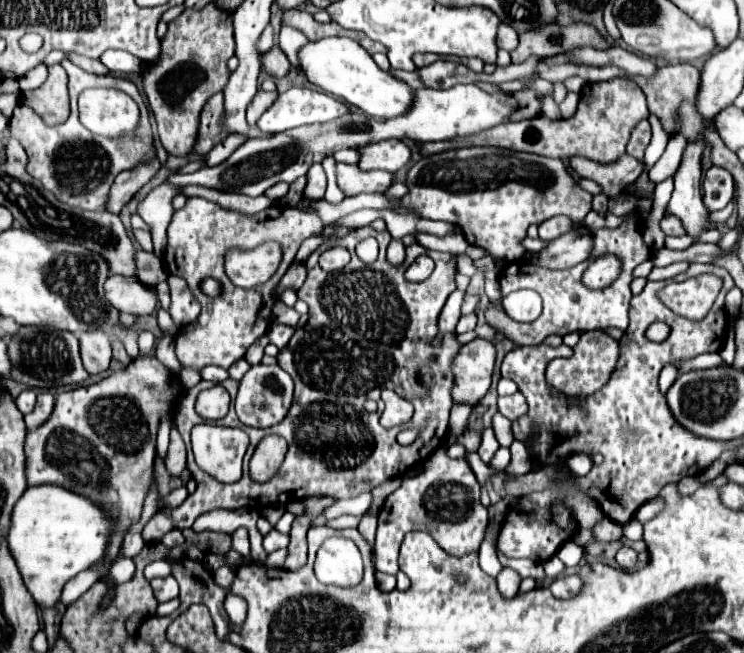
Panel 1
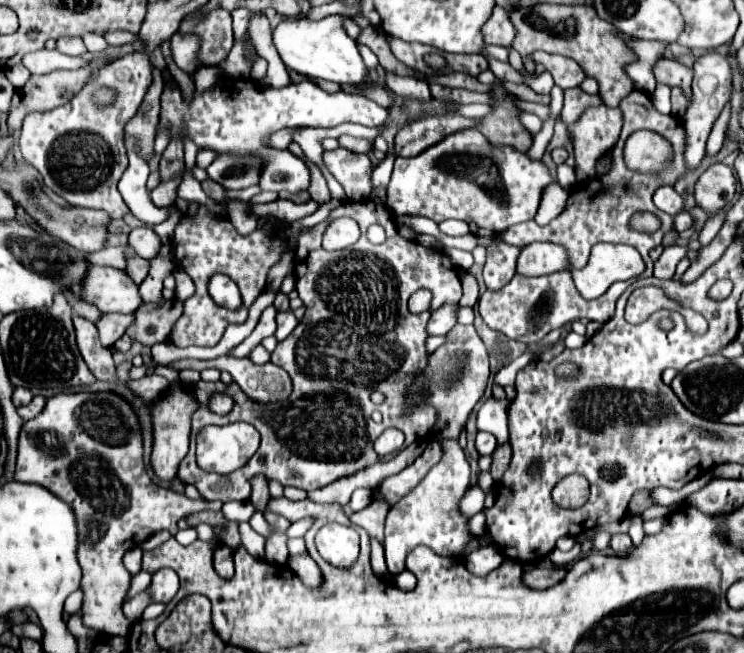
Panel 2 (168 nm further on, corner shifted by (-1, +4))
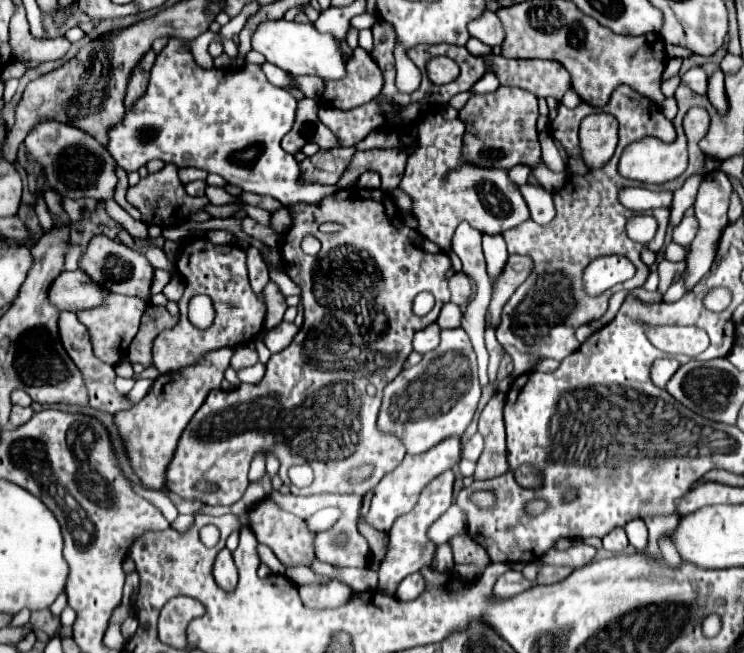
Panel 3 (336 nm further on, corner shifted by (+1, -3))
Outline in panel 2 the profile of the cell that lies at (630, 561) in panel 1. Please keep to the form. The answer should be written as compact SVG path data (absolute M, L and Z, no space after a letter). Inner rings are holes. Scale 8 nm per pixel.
M613 535L611 537L611 549L617 555L627 555L633 549L633 543L631 543L629 535Z

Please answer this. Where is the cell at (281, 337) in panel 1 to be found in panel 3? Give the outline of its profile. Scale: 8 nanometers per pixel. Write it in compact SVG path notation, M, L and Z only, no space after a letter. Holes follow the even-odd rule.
M281 322L277 328L269 328L263 332L261 340L265 342L265 346L271 350L271 354L281 352L297 334L297 326L293 322Z

